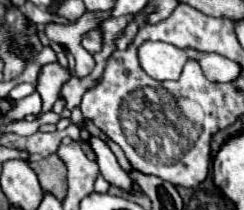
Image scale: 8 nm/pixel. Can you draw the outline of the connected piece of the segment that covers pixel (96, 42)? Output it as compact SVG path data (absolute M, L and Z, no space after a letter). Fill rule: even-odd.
M93 28L89 32L85 32L81 36L81 46L87 50L87 52L99 52L101 50L101 30L99 28Z

